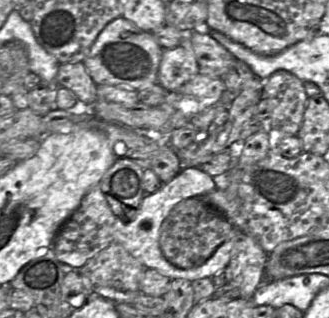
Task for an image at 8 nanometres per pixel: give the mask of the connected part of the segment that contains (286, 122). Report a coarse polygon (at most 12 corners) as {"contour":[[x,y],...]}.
{"contour":[[286,70],[263,82],[266,130],[297,135],[308,95]]}

